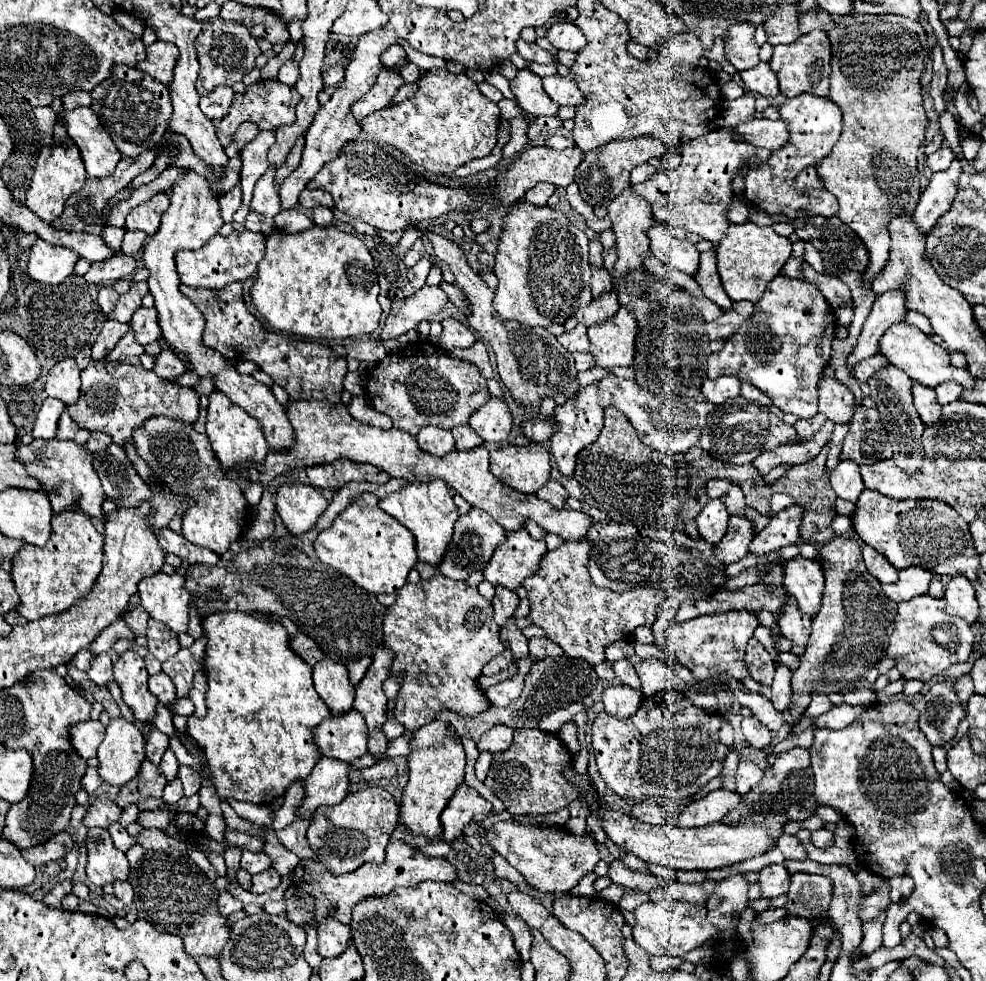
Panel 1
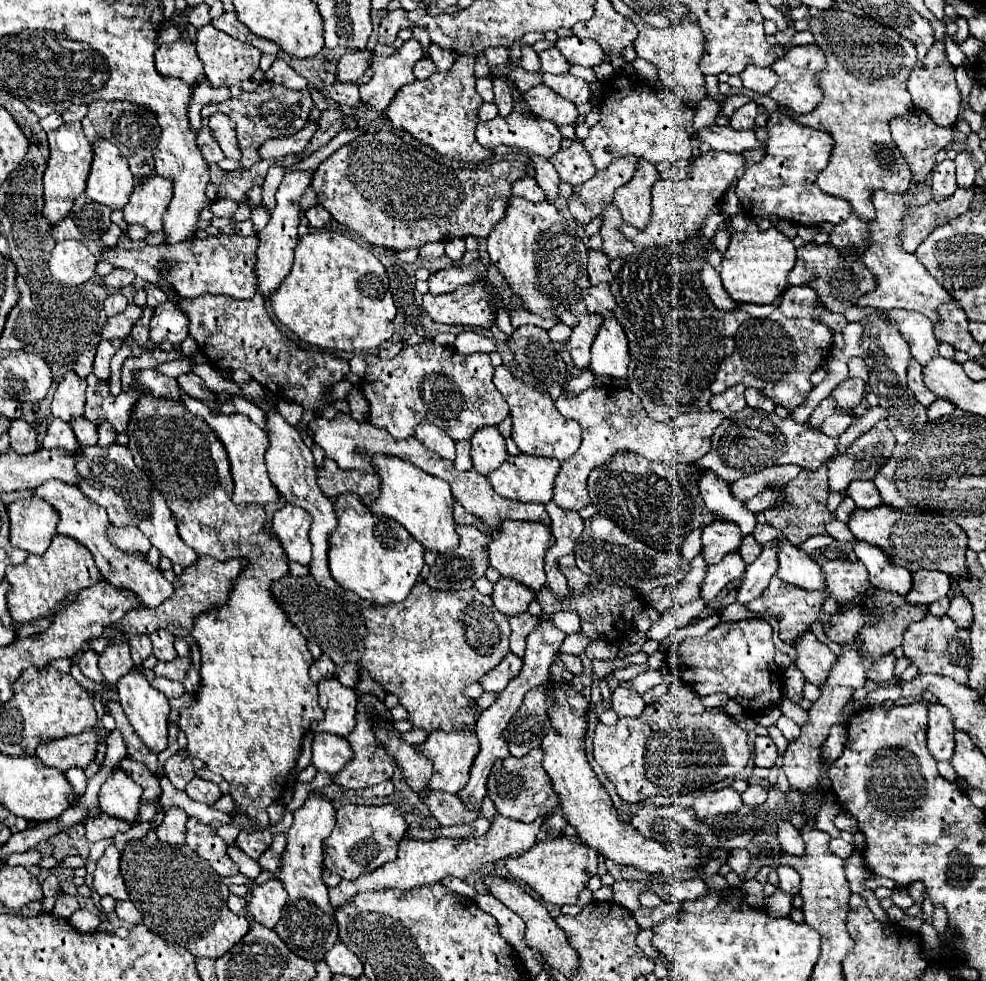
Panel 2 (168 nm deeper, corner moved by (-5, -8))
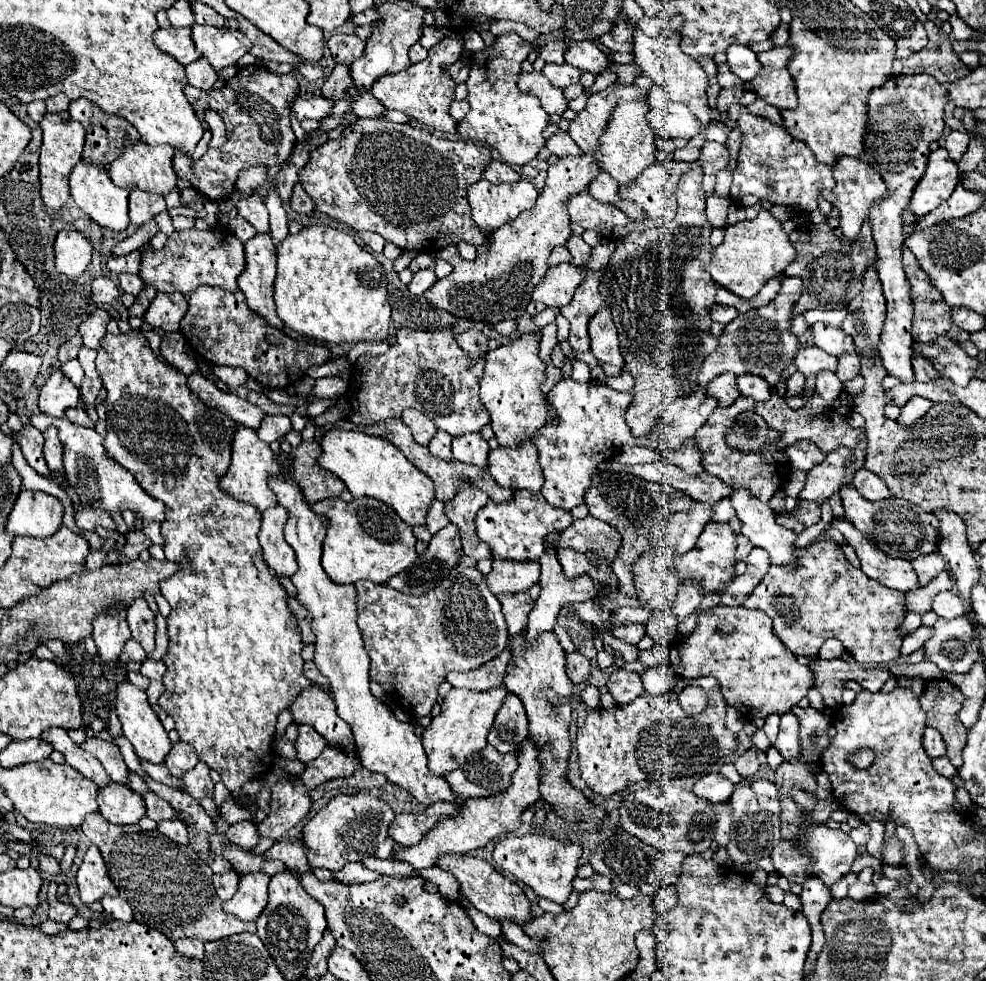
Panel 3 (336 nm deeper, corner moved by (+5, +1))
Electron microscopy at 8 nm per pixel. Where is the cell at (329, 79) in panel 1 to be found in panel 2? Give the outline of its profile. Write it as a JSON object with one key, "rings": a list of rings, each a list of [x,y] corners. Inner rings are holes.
{"rings":[[[348,52],[338,62],[336,80],[342,82],[342,84],[354,84],[356,80],[362,78],[368,64],[370,64],[370,54],[368,52]]]}

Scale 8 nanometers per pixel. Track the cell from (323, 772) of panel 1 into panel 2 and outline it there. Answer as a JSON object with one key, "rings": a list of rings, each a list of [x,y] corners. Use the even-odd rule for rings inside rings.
{"rings":[[[310,792],[306,802],[298,810],[294,810],[294,824],[286,834],[288,846],[282,858],[284,868],[276,876],[278,880],[282,880],[288,892],[288,902],[274,930],[282,936],[282,940],[286,940],[286,944],[290,944],[290,948],[294,948],[294,952],[298,952],[298,956],[308,958],[312,962],[324,960],[324,954],[338,940],[338,924],[328,900],[328,888],[320,878],[322,840],[334,830],[334,824],[336,824],[334,816],[336,816],[336,810],[332,802],[320,792]]]}

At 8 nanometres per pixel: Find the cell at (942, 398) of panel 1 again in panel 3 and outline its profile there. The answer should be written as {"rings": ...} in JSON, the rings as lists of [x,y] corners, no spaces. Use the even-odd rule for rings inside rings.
{"rings":[[[912,397],[904,407],[902,407],[902,415],[898,419],[898,425],[902,429],[912,427],[920,417],[924,417],[924,413],[932,407],[932,403],[924,397]]]}

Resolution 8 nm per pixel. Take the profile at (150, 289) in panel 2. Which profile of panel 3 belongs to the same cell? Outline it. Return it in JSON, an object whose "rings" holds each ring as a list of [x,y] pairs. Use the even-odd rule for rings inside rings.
{"rings":[[[122,273],[118,277],[118,281],[120,281],[120,289],[126,293],[132,293],[132,295],[138,295],[144,287],[144,281],[138,275],[130,275],[130,273]]]}

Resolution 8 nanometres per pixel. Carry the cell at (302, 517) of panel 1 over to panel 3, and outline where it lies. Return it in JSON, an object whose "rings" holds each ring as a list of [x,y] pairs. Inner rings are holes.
{"rings":[[[276,505],[262,513],[262,527],[258,533],[262,545],[262,557],[274,577],[292,577],[298,571],[296,555],[284,539],[284,507]]]}

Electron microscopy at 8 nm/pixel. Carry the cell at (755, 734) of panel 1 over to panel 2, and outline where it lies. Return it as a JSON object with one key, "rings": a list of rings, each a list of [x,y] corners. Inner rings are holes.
{"rings":[[[756,736],[754,740],[754,764],[772,768],[778,758],[778,748],[770,736]]]}

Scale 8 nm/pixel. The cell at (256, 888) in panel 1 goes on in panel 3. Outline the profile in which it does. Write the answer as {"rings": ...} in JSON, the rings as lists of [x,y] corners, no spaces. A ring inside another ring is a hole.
{"rings":[[[264,873],[242,875],[236,895],[222,903],[226,913],[232,913],[246,921],[256,921],[268,905],[268,883],[270,877]]]}

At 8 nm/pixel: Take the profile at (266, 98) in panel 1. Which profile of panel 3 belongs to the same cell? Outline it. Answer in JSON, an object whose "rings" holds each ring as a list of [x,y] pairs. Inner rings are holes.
{"rings":[[[248,65],[240,67],[232,79],[224,83],[222,89],[210,89],[202,91],[196,87],[186,85],[184,95],[192,103],[198,119],[204,123],[206,109],[218,111],[226,125],[228,143],[224,143],[218,149],[208,149],[206,155],[194,161],[183,151],[177,150],[174,154],[174,171],[179,178],[192,183],[192,187],[206,195],[210,201],[224,201],[232,195],[234,183],[238,179],[238,173],[246,167],[274,167],[288,161],[292,149],[294,149],[294,133],[290,127],[288,117],[288,101],[298,97],[298,81],[294,73],[288,75],[276,75],[270,73],[266,67],[260,65]]]}

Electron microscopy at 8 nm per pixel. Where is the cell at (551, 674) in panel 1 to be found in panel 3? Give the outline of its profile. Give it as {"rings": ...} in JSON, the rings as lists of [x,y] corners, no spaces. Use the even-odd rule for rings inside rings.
{"rings":[[[508,693],[504,705],[496,713],[496,721],[488,735],[488,743],[504,755],[516,751],[518,743],[524,741],[524,735],[528,735],[528,719],[524,705],[516,695]]]}

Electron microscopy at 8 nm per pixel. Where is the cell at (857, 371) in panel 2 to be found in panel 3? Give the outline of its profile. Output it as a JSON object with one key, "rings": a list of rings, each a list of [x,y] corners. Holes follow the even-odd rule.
{"rings":[[[816,323],[812,325],[812,333],[814,333],[814,345],[820,347],[822,351],[826,351],[828,355],[840,357],[844,351],[854,351],[854,343],[852,337],[842,331],[840,327],[830,327],[826,323]]]}

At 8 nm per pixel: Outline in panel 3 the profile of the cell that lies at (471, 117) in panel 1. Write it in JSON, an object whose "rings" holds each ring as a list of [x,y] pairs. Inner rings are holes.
{"rings":[[[450,35],[444,37],[438,45],[434,45],[428,51],[428,57],[416,65],[410,65],[404,71],[398,73],[388,73],[376,79],[372,85],[370,93],[386,107],[386,109],[396,109],[406,113],[408,117],[436,129],[442,133],[456,133],[458,123],[448,115],[448,107],[454,101],[454,87],[456,83],[450,79],[448,71],[444,69],[446,65],[454,65],[460,59],[460,51],[464,47],[464,39],[460,35]]]}

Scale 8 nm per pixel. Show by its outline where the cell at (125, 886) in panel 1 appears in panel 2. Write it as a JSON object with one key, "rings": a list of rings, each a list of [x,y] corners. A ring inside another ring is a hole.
{"rings":[[[118,900],[116,902],[116,914],[118,914],[118,918],[122,918],[130,924],[140,924],[140,920],[142,920],[140,912],[136,910],[134,902],[130,902],[130,900]]]}

